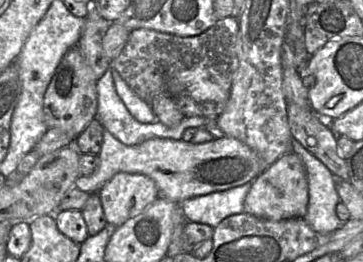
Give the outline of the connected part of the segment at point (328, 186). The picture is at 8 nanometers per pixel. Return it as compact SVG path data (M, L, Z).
M296 139L292 140L291 152L302 160L308 181L308 205L304 220L320 233L329 233L344 224L336 215L336 205L340 201L336 190L337 178L312 153Z

